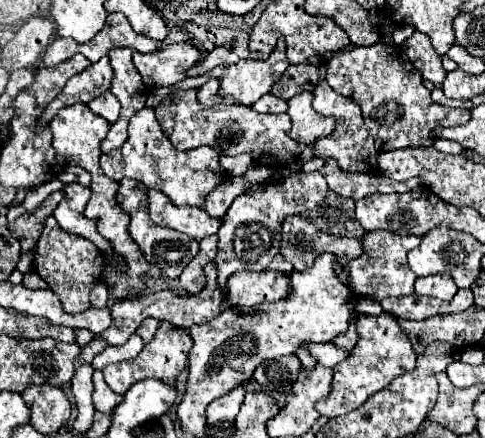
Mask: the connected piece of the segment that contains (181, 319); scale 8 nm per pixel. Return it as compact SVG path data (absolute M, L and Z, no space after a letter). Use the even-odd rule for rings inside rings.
M214 262L206 264L204 272L206 272L206 288L200 294L194 294L194 296L178 296L178 294L174 294L170 290L162 290L162 292L154 292L154 294L144 294L140 298L118 300L116 304L110 306L112 326L110 326L110 330L106 330L102 334L102 338L106 338L106 342L112 344L112 346L124 344L136 332L136 328L142 324L142 320L146 320L146 318L166 320L166 322L170 322L174 326L182 326L182 328L214 320L218 316L220 304L224 302L226 296L216 286L216 268L214 268Z

